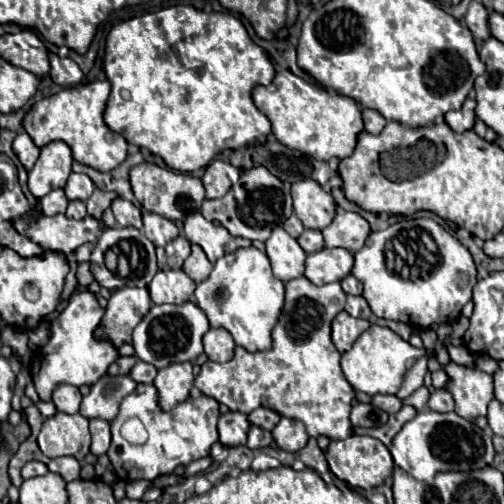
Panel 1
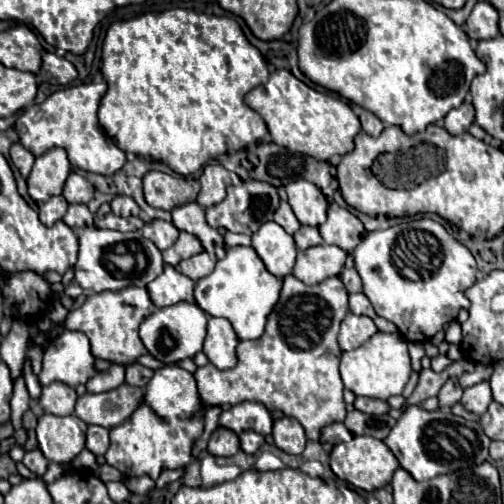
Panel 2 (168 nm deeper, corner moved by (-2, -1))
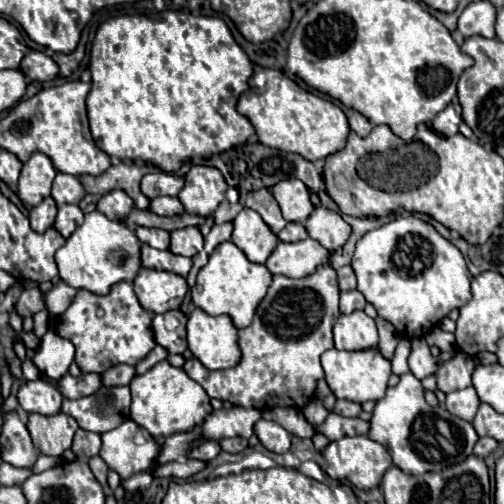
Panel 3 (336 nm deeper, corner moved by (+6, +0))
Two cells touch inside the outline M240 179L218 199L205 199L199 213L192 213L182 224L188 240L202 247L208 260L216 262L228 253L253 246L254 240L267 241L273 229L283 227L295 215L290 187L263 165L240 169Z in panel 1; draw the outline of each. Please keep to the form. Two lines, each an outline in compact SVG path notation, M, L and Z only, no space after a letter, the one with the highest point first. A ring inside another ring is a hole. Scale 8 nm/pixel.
M263 165L240 169L239 173L240 179L235 179L224 197L203 201L200 213L204 219L222 225L233 236L265 242L273 229L283 227L295 215L290 187Z
M200 212L186 217L182 224L182 233L188 240L200 245L208 260L213 263L228 253L253 246L250 239L233 236L222 225L204 219Z

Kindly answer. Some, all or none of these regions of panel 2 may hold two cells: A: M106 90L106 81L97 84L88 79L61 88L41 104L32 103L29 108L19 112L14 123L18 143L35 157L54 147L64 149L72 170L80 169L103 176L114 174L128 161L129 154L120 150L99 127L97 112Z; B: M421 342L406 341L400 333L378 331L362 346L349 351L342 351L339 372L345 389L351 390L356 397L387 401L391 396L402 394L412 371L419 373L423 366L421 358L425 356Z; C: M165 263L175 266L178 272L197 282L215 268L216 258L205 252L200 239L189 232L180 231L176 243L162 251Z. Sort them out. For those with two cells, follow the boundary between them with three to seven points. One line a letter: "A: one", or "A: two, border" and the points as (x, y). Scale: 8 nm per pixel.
A: one
B: two, border (408, 341), (407, 348), (410, 367), (413, 370)
C: two, border (204, 252), (202, 251), (182, 259), (176, 266)

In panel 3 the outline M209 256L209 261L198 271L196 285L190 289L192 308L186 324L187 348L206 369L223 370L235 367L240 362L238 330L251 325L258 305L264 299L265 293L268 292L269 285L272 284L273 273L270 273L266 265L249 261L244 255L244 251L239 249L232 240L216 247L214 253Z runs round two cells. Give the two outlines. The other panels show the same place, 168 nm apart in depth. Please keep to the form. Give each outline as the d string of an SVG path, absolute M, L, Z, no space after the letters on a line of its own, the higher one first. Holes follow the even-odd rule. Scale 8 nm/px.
M232 240L216 247L214 253L209 256L209 261L198 271L196 285L190 289L192 306L199 307L208 315L227 315L236 330L248 327L258 305L268 292L269 285L272 284L273 273L270 273L266 265L249 261L244 251Z
M192 306L186 332L187 348L206 369L228 369L240 362L238 330L227 315L208 315Z

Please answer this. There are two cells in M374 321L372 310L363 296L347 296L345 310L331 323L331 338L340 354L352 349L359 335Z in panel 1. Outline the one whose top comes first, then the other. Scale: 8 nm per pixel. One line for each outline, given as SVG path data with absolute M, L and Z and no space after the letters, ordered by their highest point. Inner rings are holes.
M347 296L345 311L352 317L374 321L372 310L363 296Z
M342 310L331 323L331 338L336 350L340 354L350 351L359 335L370 325L371 321L352 317L347 311Z

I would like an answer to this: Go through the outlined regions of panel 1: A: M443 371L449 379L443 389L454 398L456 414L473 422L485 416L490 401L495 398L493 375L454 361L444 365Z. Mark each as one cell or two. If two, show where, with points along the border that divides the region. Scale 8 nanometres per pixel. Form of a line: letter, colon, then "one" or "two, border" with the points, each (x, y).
A: one

